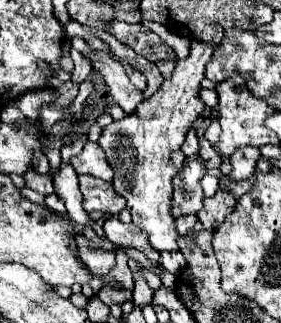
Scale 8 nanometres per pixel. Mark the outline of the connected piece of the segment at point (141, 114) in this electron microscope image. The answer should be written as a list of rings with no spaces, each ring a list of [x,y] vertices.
[[[205,41],[191,43],[189,57],[177,61],[171,79],[163,81],[159,91],[145,99],[133,115],[105,127],[99,139],[99,145],[107,153],[107,161],[115,169],[115,191],[127,199],[133,223],[149,235],[149,243],[157,251],[179,251],[179,233],[175,229],[175,219],[171,217],[171,179],[177,173],[177,167],[169,163],[169,155],[183,145],[193,119],[205,109],[197,93],[205,77],[205,65],[211,61],[211,53],[215,53],[217,47],[217,43]]]

